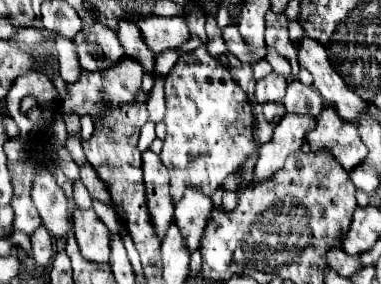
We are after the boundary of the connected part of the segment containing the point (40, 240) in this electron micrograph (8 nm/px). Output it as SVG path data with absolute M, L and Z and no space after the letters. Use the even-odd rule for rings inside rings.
M39 226L35 230L35 234L31 236L31 252L33 252L33 260L37 262L39 268L47 268L51 258L53 258L53 238L47 234L47 230L43 226Z

